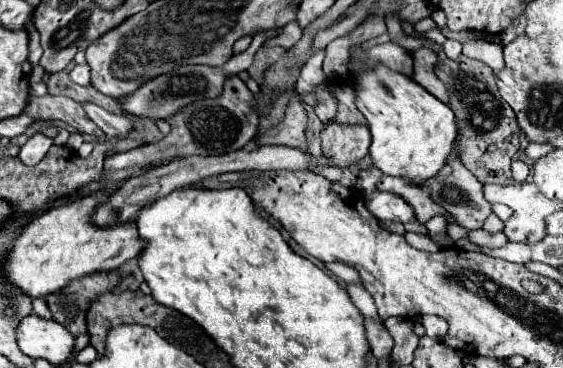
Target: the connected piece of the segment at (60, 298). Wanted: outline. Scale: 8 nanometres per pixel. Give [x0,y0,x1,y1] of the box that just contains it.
[46,272,118,352]

